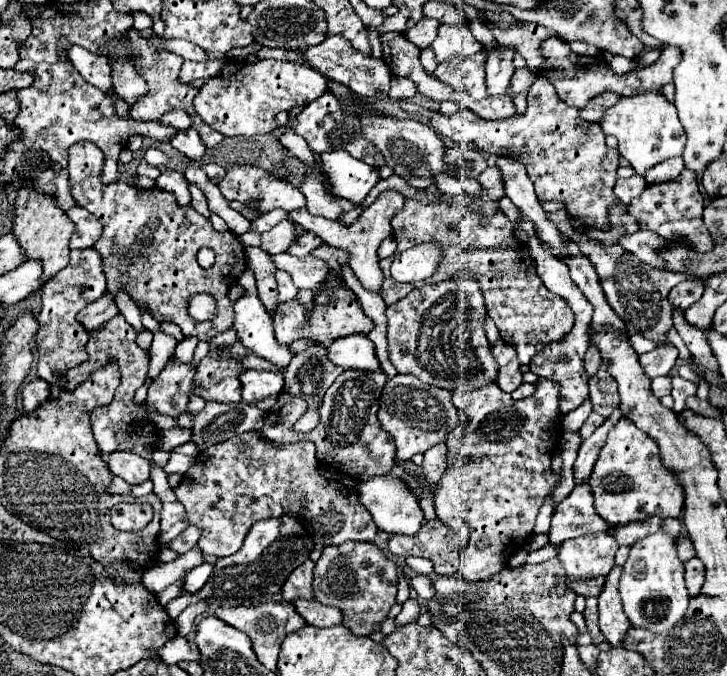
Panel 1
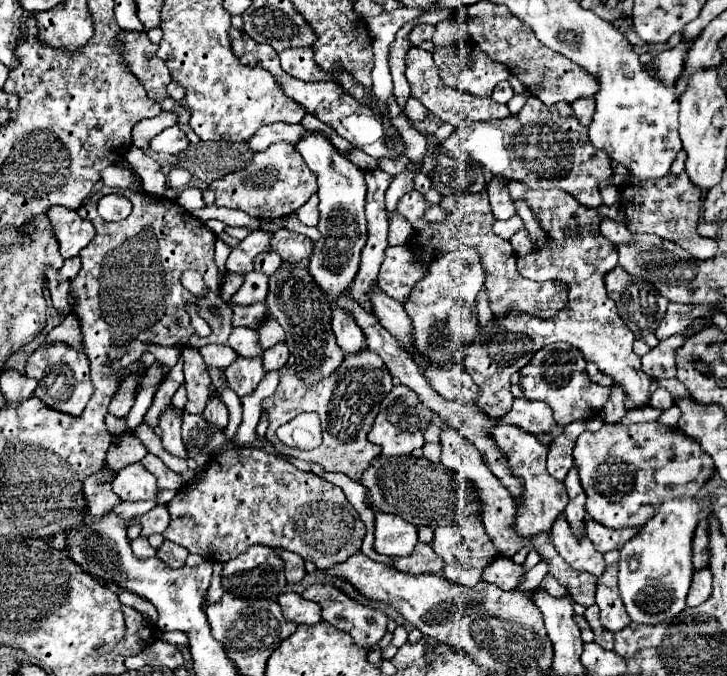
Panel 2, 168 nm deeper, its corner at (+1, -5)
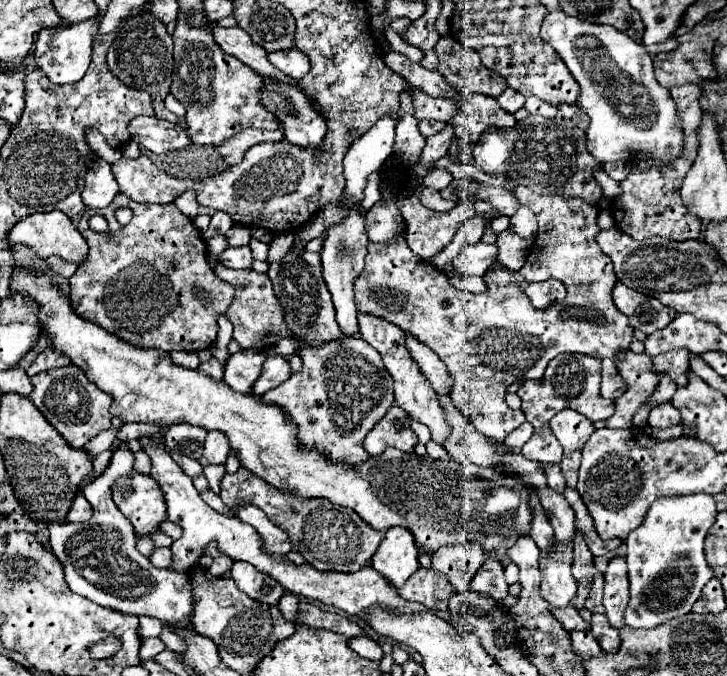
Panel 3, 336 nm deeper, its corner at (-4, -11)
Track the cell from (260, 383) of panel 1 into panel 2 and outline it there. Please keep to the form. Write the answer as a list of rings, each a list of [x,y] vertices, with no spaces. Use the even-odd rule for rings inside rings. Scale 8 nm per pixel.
[[[239,357],[235,363],[231,363],[225,369],[227,383],[239,397],[245,397],[247,393],[253,393],[257,389],[257,385],[263,381],[265,373],[267,371],[261,365],[259,357],[255,357],[255,359]]]

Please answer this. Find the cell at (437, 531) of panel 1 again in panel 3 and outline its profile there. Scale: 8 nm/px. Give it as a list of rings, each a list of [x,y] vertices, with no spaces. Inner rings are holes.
[[[418,569],[402,589],[398,589],[398,595],[406,601],[422,603],[428,609],[446,611],[448,599],[452,595],[448,579],[432,569]]]

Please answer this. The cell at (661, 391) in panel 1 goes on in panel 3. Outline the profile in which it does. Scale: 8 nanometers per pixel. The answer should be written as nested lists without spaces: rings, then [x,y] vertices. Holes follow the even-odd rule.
[[[670,403],[654,407],[648,417],[648,425],[654,429],[666,429],[666,427],[672,427],[678,423],[680,423],[680,411],[674,409]]]

